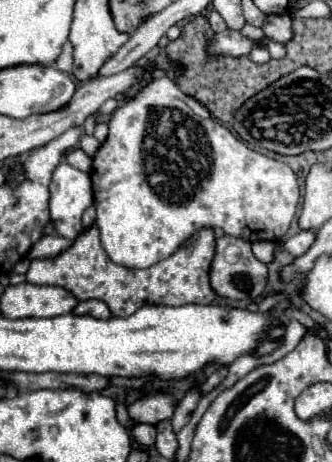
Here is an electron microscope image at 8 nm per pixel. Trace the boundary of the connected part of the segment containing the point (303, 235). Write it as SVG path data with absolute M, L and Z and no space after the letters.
M299 232L293 238L289 238L283 246L277 242L277 248L287 250L293 256L303 256L303 252L307 252L307 248L311 248L311 244L315 242L315 232Z

